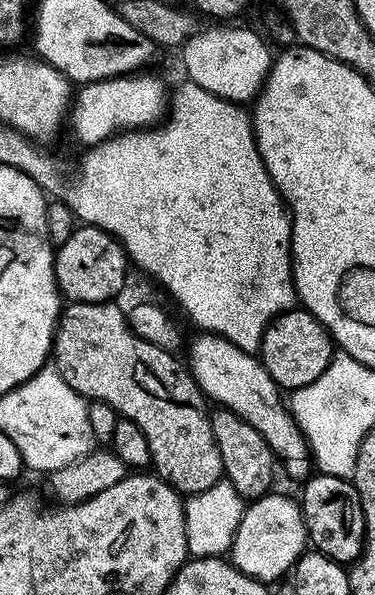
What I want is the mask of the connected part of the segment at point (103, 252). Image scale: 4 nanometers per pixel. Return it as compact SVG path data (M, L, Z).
M77 225L66 244L55 247L56 286L68 302L98 304L119 299L120 289L128 278L130 259L124 245L113 234L97 226Z

